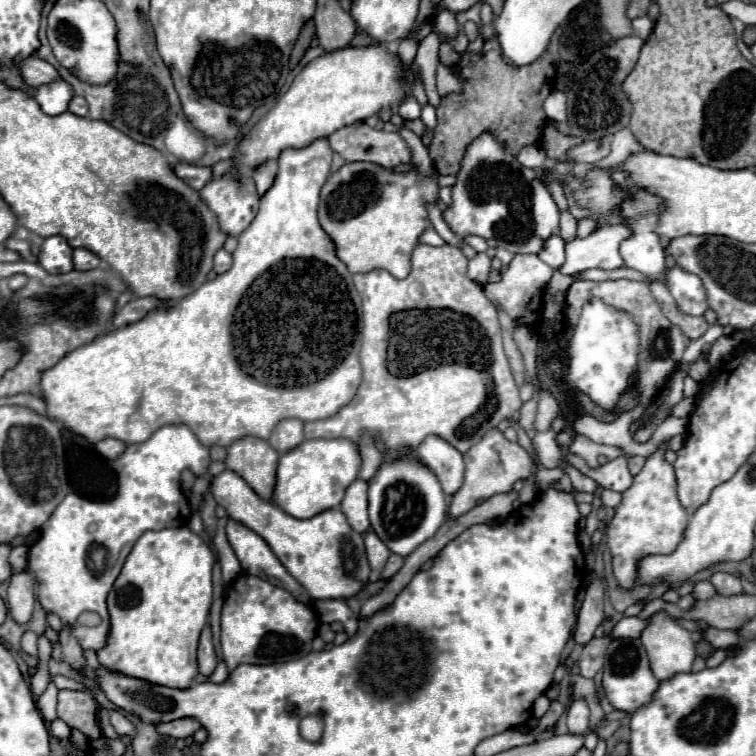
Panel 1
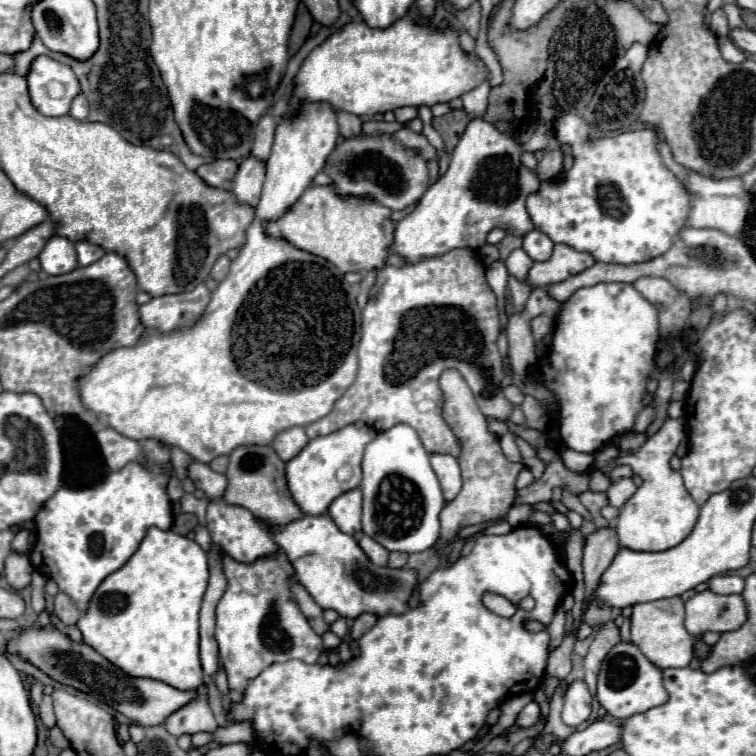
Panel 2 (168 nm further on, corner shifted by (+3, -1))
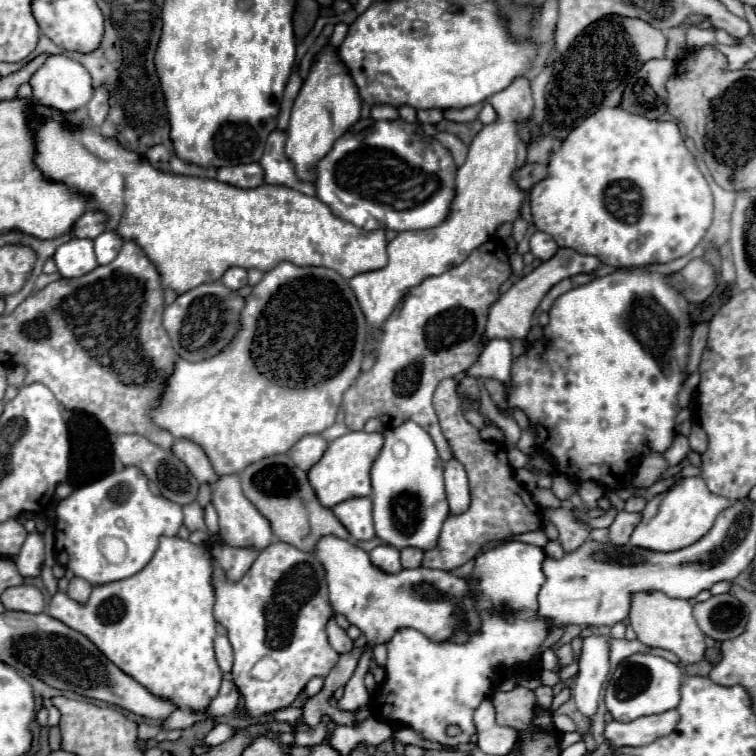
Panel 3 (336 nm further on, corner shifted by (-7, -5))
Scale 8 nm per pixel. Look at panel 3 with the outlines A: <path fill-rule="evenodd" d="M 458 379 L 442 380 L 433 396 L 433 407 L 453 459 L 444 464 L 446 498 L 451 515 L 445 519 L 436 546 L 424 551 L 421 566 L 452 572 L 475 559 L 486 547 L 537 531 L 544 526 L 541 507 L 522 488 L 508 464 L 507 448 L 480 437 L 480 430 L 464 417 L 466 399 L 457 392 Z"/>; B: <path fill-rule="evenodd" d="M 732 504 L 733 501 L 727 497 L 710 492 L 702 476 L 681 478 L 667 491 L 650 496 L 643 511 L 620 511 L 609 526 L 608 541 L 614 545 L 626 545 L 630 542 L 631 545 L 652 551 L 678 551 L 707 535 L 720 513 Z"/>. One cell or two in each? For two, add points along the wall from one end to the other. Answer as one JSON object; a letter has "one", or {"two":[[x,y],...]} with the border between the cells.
{"A":{"two":[[453,458],[459,462],[466,473],[470,502],[465,511],[451,515]]},"B":{"two":[[641,511],[641,519],[633,528],[628,539],[629,541]]}}

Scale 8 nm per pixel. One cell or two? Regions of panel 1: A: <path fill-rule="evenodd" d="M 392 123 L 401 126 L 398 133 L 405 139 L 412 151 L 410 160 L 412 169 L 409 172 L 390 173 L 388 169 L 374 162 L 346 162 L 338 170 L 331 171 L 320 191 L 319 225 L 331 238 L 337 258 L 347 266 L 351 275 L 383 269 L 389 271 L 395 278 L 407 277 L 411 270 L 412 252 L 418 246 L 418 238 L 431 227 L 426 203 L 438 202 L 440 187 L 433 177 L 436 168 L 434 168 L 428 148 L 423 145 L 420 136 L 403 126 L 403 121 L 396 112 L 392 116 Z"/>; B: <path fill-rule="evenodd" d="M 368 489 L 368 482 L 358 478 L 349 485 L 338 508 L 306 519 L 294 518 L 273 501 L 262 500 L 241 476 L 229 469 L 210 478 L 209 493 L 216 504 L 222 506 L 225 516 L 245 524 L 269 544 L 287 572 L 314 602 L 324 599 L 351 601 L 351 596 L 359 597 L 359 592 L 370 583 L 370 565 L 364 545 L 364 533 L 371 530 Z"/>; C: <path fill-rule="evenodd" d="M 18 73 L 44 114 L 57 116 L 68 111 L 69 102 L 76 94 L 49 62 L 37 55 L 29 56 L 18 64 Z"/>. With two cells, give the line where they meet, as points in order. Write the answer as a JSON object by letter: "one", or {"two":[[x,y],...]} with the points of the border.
{"A":"one","B":{"two":[[338,506],[348,523],[363,535]]},"C":{"two":[[59,79],[43,83],[32,92]]}}

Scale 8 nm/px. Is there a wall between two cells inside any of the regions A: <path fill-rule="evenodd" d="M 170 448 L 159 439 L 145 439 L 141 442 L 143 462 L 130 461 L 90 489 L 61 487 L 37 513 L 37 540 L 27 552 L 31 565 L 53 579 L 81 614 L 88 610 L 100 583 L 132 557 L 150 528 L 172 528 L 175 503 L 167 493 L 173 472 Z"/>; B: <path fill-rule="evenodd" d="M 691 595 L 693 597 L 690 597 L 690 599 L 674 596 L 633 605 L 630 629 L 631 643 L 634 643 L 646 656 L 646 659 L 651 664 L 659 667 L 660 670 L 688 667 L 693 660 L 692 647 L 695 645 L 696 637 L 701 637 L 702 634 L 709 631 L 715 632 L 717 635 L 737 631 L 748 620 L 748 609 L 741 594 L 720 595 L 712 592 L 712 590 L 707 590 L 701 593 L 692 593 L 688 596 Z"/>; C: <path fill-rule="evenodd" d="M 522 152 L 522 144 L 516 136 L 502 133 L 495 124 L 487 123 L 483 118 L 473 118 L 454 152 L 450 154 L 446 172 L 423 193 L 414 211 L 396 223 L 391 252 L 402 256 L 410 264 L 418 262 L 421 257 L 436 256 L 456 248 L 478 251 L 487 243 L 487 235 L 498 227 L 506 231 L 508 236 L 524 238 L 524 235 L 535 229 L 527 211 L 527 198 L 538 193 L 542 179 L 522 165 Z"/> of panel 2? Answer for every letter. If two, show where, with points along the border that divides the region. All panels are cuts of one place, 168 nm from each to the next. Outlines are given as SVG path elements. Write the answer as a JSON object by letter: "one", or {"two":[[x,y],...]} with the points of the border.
{"A":"one","B":{"two":[[684,599],[683,625],[695,637]]},"C":"one"}

